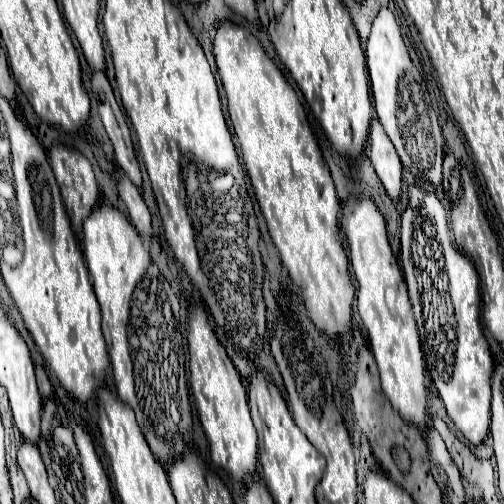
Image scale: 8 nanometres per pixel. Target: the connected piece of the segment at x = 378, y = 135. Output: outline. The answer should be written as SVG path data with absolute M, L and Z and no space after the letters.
M378 118L370 122L370 160L388 196L392 200L398 200L402 186L402 164L394 144L388 140L388 134L384 132Z

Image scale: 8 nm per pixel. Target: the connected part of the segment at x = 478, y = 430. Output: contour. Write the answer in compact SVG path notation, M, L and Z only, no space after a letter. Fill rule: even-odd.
M426 192L422 198L422 206L428 214L428 218L434 222L438 232L438 242L444 248L446 258L446 272L450 278L450 298L456 310L458 320L458 348L456 348L456 364L452 368L452 374L448 378L432 376L434 386L438 388L438 394L446 406L446 412L454 426L472 442L482 444L482 440L488 436L490 428L490 378L494 370L494 360L490 354L490 346L486 342L482 324L480 324L480 278L476 276L474 264L456 248L454 236L448 222L448 212L444 210L442 202L436 198L434 192Z

